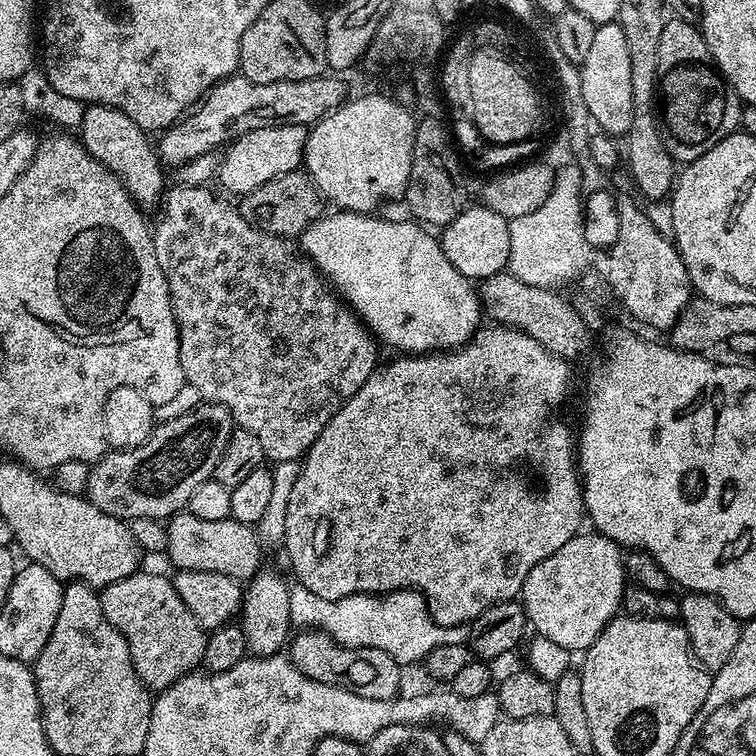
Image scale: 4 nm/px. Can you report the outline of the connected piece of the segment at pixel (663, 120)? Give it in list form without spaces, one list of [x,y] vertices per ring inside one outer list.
[[[709,59],[677,62],[666,69],[659,67],[656,85],[660,133],[668,142],[686,146],[686,152],[706,154],[706,150],[740,128],[742,101]]]

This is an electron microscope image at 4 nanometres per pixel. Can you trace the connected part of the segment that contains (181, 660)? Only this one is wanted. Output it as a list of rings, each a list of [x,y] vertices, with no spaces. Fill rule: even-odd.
[[[137,570],[118,582],[99,589],[102,614],[122,634],[138,678],[153,693],[164,692],[203,661],[208,636],[186,608],[171,579],[156,572]]]

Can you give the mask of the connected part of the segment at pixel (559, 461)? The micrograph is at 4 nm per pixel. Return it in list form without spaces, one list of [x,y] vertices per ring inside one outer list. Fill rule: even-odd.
[[[503,326],[488,327],[492,328],[481,327],[467,344],[461,344],[459,348],[435,354],[400,354],[395,357],[397,360],[392,360],[389,364],[381,363],[372,371],[370,378],[366,378],[364,385],[332,415],[330,422],[326,422],[322,434],[318,434],[316,441],[308,447],[308,451],[299,465],[299,472],[293,489],[290,490],[288,505],[286,506],[285,534],[282,541],[282,548],[288,551],[288,560],[292,563],[292,572],[296,575],[297,582],[304,587],[303,591],[305,593],[318,598],[326,598],[327,600],[341,600],[347,596],[385,594],[397,592],[399,588],[409,588],[420,592],[424,596],[428,604],[428,615],[431,616],[433,622],[439,624],[445,630],[451,630],[451,628],[458,627],[459,624],[464,624],[463,626],[471,625],[472,621],[477,620],[492,604],[502,604],[506,600],[516,600],[524,591],[526,574],[530,574],[532,567],[538,562],[542,562],[542,558],[548,558],[550,554],[562,550],[562,546],[566,546],[566,542],[570,542],[570,538],[574,538],[581,531],[580,523],[585,523],[586,513],[576,463],[574,432],[573,429],[572,432],[568,429],[567,422],[560,417],[560,407],[568,400],[569,365],[560,357],[547,352],[537,340],[530,338],[525,332]]]

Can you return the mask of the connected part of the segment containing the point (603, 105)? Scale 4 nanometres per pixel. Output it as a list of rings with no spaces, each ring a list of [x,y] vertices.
[[[619,21],[597,25],[593,45],[580,67],[584,99],[591,114],[598,120],[601,131],[614,138],[627,135],[633,118],[633,86],[630,50]]]

